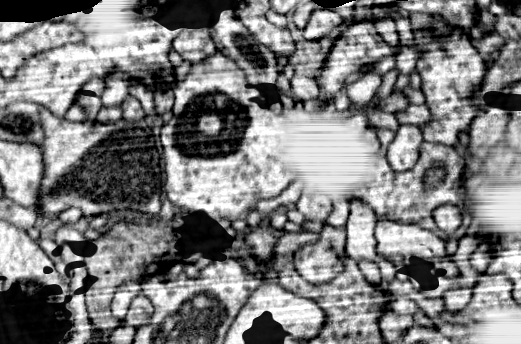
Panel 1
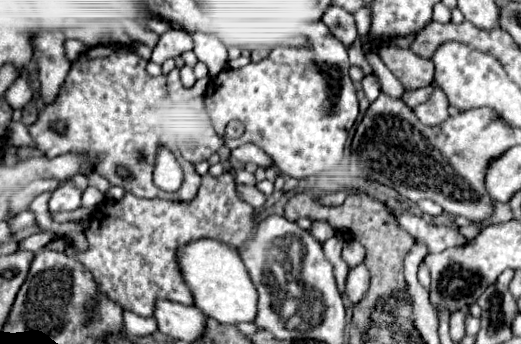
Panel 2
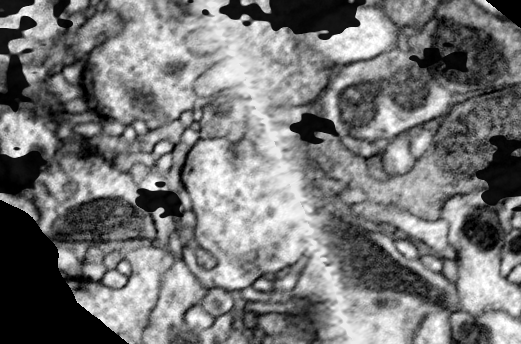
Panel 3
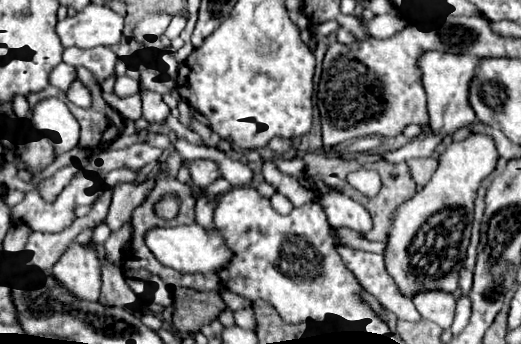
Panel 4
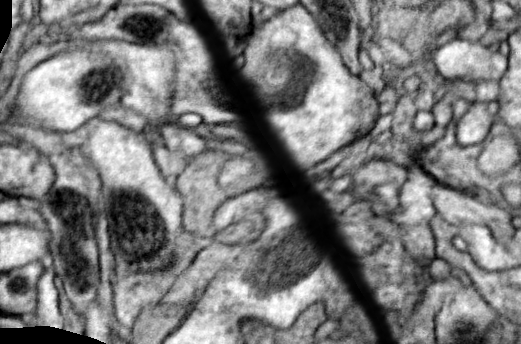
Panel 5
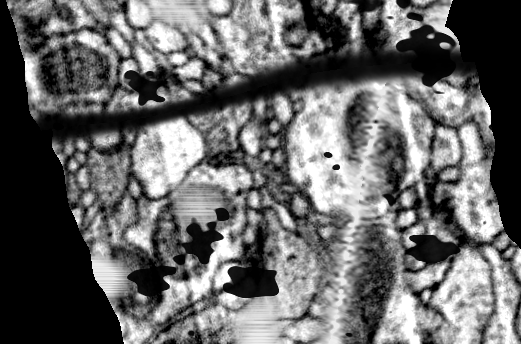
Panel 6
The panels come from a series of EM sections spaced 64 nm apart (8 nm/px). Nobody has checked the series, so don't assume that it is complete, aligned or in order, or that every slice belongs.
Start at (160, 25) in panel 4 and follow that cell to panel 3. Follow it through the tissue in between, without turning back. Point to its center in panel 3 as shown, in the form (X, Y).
(165, 223)

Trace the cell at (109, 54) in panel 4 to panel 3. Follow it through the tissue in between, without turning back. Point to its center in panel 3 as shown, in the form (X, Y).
(62, 90)

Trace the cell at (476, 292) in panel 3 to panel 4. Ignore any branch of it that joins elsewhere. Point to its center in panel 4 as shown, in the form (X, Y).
(427, 247)

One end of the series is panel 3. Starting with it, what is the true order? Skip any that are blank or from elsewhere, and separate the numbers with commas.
3, 2, 6, 1, 5, 4

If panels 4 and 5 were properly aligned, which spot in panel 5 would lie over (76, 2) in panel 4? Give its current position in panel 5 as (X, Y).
(490, 36)

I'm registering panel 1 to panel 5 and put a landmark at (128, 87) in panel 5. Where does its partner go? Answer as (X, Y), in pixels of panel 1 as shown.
(12, 185)

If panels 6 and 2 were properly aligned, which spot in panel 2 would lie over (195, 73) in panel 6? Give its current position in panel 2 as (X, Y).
(112, 187)

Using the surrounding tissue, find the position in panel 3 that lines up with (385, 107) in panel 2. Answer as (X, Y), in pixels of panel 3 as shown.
(309, 286)

